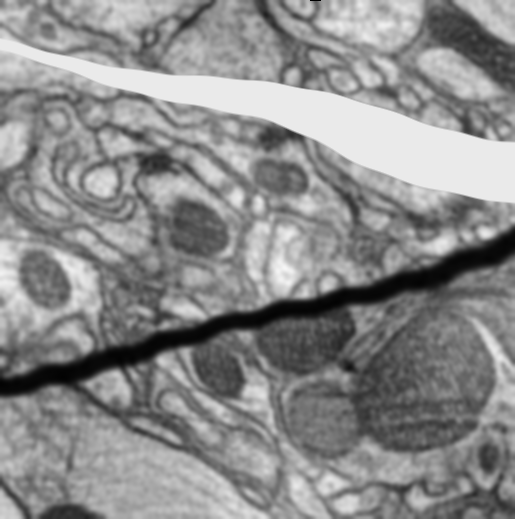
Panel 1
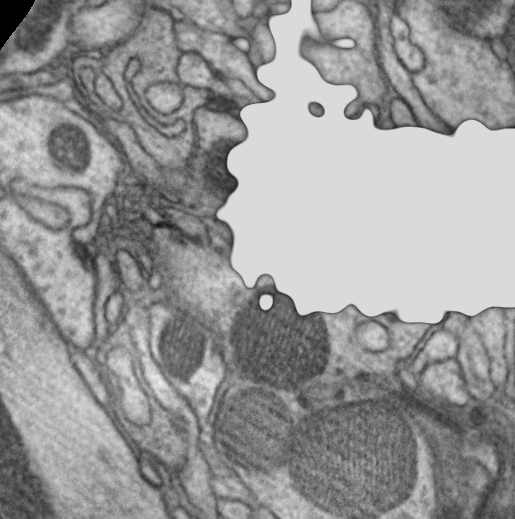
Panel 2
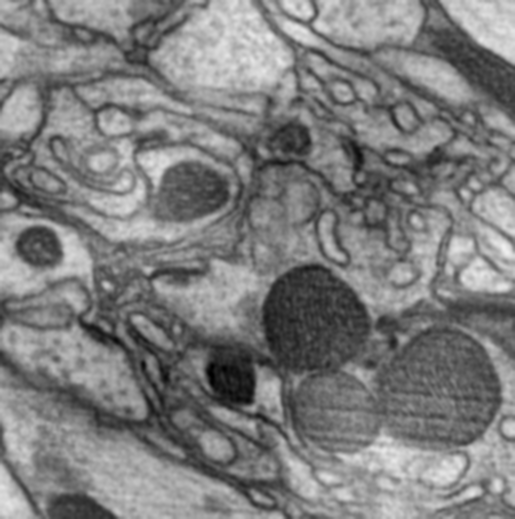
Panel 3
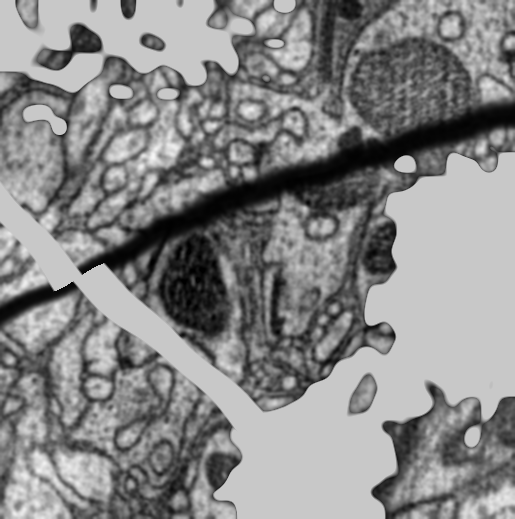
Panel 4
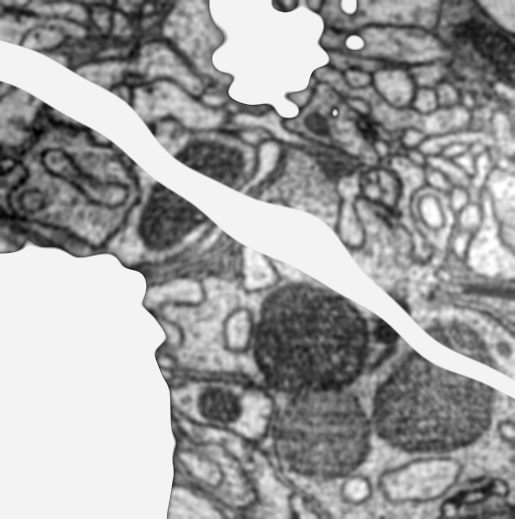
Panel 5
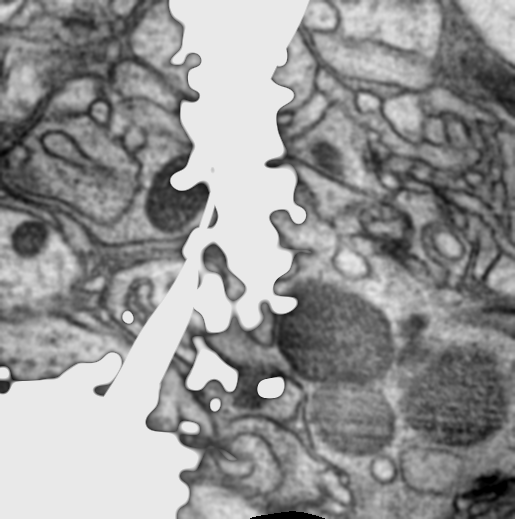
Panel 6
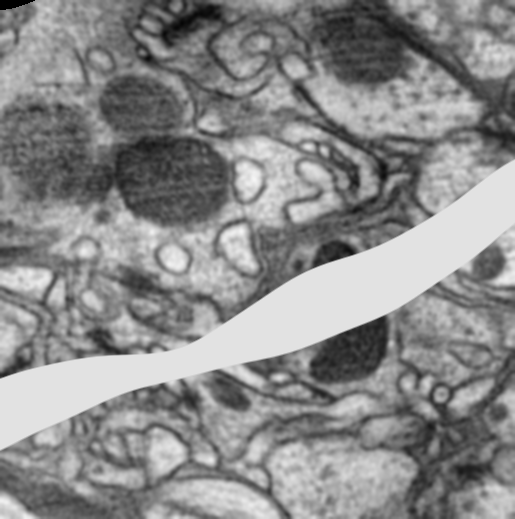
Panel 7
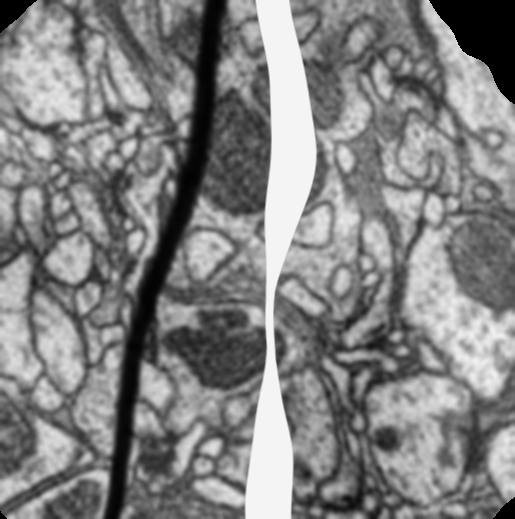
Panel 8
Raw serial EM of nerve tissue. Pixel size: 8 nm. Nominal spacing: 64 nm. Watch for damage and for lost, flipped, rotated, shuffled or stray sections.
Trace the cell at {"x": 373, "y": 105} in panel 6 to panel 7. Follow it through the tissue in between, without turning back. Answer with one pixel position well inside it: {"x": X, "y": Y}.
{"x": 203, "y": 453}

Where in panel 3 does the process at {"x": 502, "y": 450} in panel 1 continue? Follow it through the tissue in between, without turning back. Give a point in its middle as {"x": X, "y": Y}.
{"x": 496, "y": 485}

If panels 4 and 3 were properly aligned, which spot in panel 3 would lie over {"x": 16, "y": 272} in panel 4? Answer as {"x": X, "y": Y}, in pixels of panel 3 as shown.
{"x": 272, "y": 21}

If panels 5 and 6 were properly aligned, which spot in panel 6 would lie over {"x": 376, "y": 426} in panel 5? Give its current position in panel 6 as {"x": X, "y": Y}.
{"x": 400, "y": 415}

